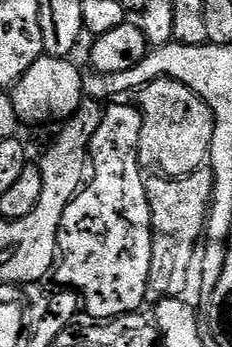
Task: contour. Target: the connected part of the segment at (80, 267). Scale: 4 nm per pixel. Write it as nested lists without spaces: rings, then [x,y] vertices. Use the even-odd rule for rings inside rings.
[[[103,176],[100,180],[88,179],[84,187],[79,189],[71,201],[65,206],[65,214],[61,218],[61,226],[57,233],[57,256],[63,261],[58,261],[57,267],[54,269],[53,276],[60,280],[62,287],[67,290],[74,290],[83,295],[83,304],[87,307],[89,315],[95,319],[95,322],[110,322],[116,316],[130,316],[138,313],[139,307],[143,304],[143,299],[149,293],[149,285],[151,282],[151,211],[149,210],[149,198],[147,197],[148,181],[135,180],[130,184],[125,177],[119,176]]]

